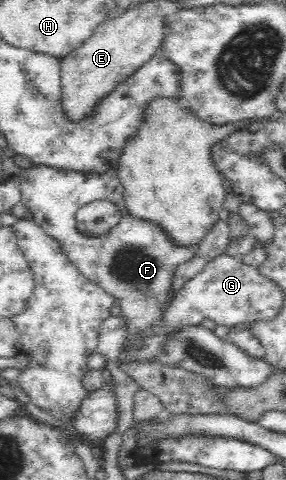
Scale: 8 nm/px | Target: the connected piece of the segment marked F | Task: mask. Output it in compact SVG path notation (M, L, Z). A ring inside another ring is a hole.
M34 165L20 171L18 187L21 189L20 202L27 208L26 212L32 214L32 221L58 244L78 272L117 302L127 329L124 350L141 351L146 344L146 333L164 322L174 296L171 290L177 268L197 256L200 245L183 245L175 241L161 225L131 215L116 169L77 171ZM99 199L113 201L119 207L122 219L101 236L87 236L77 229L76 212L88 202Z

